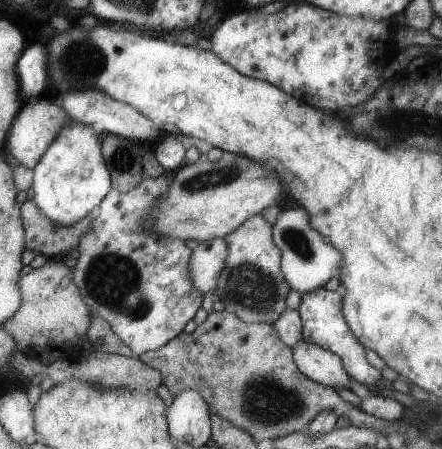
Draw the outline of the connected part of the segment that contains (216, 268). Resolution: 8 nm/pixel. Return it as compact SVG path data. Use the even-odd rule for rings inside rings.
M221 237L204 240L193 251L189 271L192 271L193 285L203 295L214 293L218 277L225 267L227 251L227 241Z

